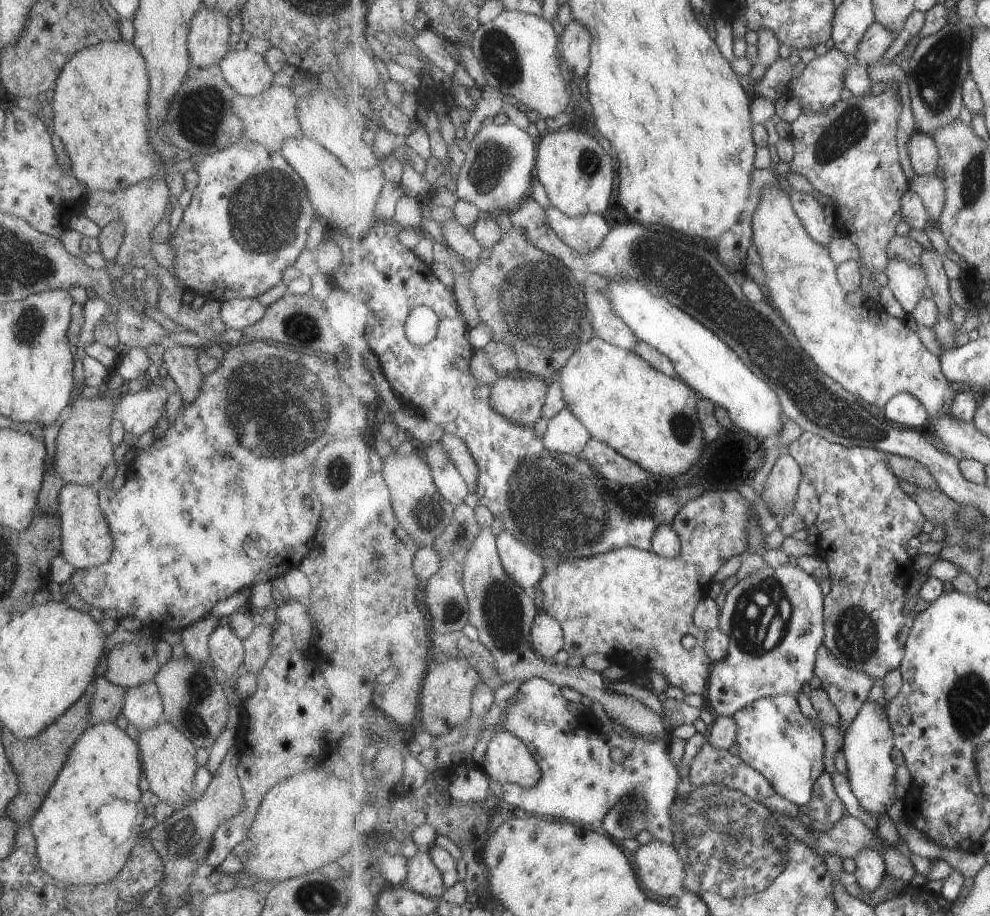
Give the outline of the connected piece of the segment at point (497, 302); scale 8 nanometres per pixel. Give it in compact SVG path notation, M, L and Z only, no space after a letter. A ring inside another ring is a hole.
M519 228L504 230L503 238L482 259L467 279L480 323L491 332L491 341L503 342L511 348L519 371L553 381L583 344L597 338L584 286L575 280L575 274L557 256L551 256L531 244Z

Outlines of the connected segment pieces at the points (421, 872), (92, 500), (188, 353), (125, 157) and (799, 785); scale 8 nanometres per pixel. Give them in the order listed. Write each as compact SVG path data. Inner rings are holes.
M418 851L413 857L408 858L407 869L405 882L408 888L433 900L443 899L446 891L443 876L433 861L431 852Z
M64 484L57 498L57 516L60 524L60 554L76 571L100 566L109 560L113 544L107 522L99 512L98 497L89 486Z
M166 344L162 365L167 376L177 385L182 402L193 402L201 390L202 373L197 365L197 356L203 348Z
M101 42L75 52L63 66L53 90L51 124L61 138L71 162L73 176L85 186L87 193L119 192L140 181L151 179L163 166L147 140L147 90L149 76L143 56L132 43Z
M796 695L759 698L741 708L733 718L739 724L736 744L740 758L753 770L761 772L782 798L796 806L806 806L811 802L813 784L826 771L825 744L820 724L801 712Z

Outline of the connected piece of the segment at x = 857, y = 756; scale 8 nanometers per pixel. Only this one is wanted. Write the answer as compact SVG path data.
M867 702L861 708L855 721L848 726L845 734L843 752L848 762L847 777L850 782L850 787L852 788L852 793L863 810L877 819L879 816L886 814L887 808L895 805L898 799L897 780L895 780L895 770L897 770L897 766L892 758L892 751L895 748L895 734L888 716L888 707L879 702Z

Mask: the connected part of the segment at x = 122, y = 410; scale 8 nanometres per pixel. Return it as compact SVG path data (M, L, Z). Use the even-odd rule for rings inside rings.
M147 385L135 394L125 393L118 398L111 418L118 420L124 432L138 437L155 428L161 420L168 394L163 387Z

